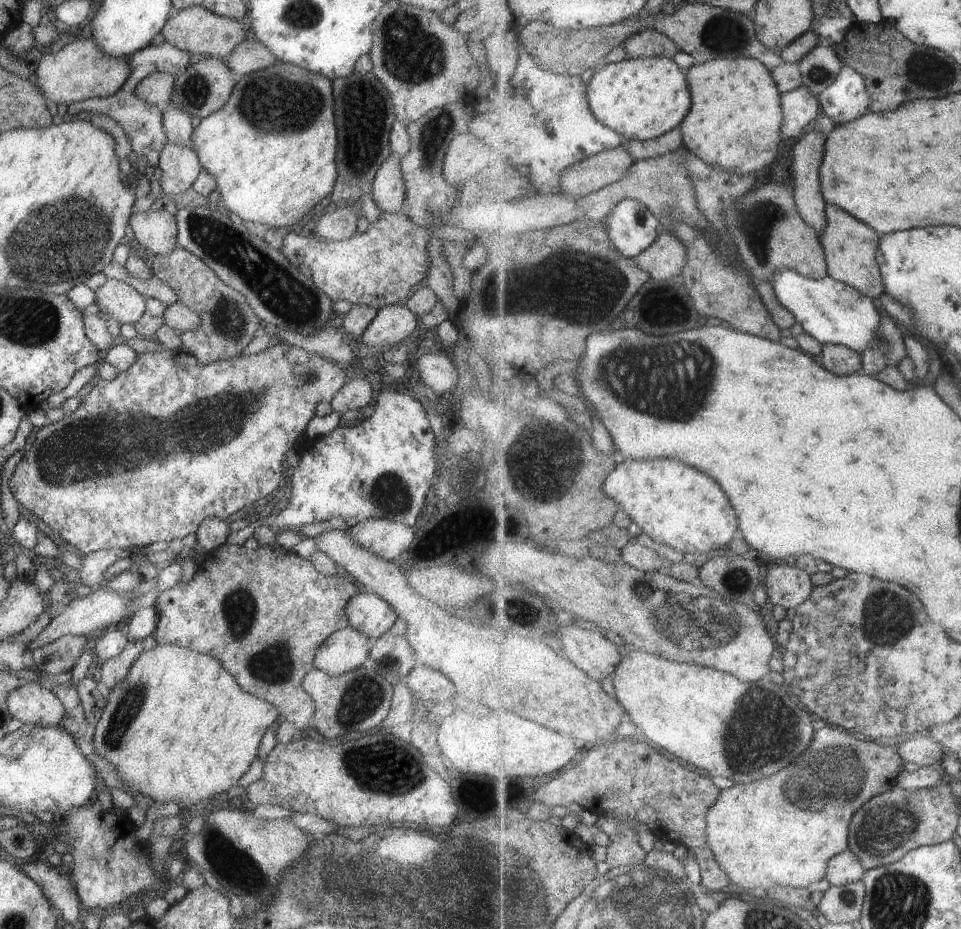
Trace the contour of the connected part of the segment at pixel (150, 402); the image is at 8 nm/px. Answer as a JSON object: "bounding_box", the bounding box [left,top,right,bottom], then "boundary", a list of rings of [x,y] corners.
{"bounding_box":[9,344,349,554],"boundary":[[[287,344],[270,345],[257,354],[220,359],[208,364],[201,364],[179,348],[137,354],[131,367],[119,371],[114,380],[98,380],[74,412],[65,415],[58,422],[39,428],[32,435],[23,457],[15,464],[9,479],[9,489],[19,508],[23,508],[41,527],[82,554],[102,549],[120,549],[122,552],[126,549],[136,550],[158,541],[165,540],[169,543],[176,538],[181,541],[188,534],[196,533],[203,518],[217,516],[226,519],[230,514],[277,491],[279,481],[284,477],[282,460],[285,452],[293,448],[298,435],[304,433],[306,424],[314,416],[316,404],[330,403],[337,390],[347,382],[349,379],[344,366]]]}

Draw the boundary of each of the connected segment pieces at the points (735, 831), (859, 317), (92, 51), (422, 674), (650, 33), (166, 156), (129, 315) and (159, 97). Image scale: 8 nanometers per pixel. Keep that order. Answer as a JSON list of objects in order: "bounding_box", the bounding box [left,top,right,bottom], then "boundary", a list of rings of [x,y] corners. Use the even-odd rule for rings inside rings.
[{"bounding_box":[707,714,904,892],"boundary":[[[815,714],[811,718],[817,734],[809,752],[805,752],[793,766],[785,768],[773,778],[723,790],[707,814],[707,835],[711,850],[723,870],[729,874],[731,883],[745,892],[755,888],[771,890],[779,884],[813,889],[818,882],[827,878],[831,860],[850,850],[850,826],[855,814],[875,796],[889,792],[899,783],[897,774],[904,762],[897,747],[883,746],[860,735],[855,738],[851,732],[839,732],[841,728],[825,724],[825,720],[817,718]]]},{"bounding_box":[772,268,879,355],"boundary":[[[783,268],[779,276],[772,276],[775,294],[780,304],[789,310],[804,332],[811,334],[821,345],[844,345],[859,355],[869,348],[877,348],[879,340],[879,312],[873,300],[850,285],[835,280],[805,278],[795,270]]]},{"bounding_box":[34,36,129,104],"boundary":[[[86,36],[77,41],[67,44],[65,48],[61,48],[55,54],[42,56],[39,64],[35,67],[37,78],[34,83],[39,90],[45,95],[47,100],[59,104],[71,104],[86,100],[89,98],[102,98],[119,89],[119,86],[127,80],[129,76],[129,66],[127,66],[127,56],[109,56],[105,52],[101,52],[93,38]]]},{"bounding_box":[407,666,453,702],"boundary":[[[415,666],[409,672],[407,688],[410,694],[415,694],[419,700],[443,702],[453,694],[453,684],[439,672],[433,672],[425,666]]]},{"bounding_box":[623,29,680,58],"boundary":[[[645,29],[635,33],[623,45],[623,50],[627,58],[654,58],[655,56],[664,56],[675,58],[680,49],[665,34],[657,30]]]},{"bounding_box":[153,143,201,200],"boundary":[[[167,143],[159,154],[153,178],[161,188],[161,194],[177,200],[191,188],[200,172],[201,164],[192,148]]]},{"bounding_box":[95,279,145,325],"boundary":[[[107,279],[95,290],[95,304],[101,308],[101,314],[113,317],[119,325],[131,325],[137,322],[145,311],[145,297],[135,288],[119,280]]]},{"bounding_box":[133,74,174,106],"boundary":[[[149,74],[135,86],[133,94],[137,101],[145,102],[147,105],[162,106],[171,97],[173,78],[174,76],[171,74]]]}]

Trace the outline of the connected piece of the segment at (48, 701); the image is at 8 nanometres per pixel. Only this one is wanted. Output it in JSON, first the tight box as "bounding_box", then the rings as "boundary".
{"bounding_box":[5,682,63,726],"boundary":[[[26,682],[5,698],[13,719],[38,726],[55,726],[63,717],[63,706],[48,685]]]}

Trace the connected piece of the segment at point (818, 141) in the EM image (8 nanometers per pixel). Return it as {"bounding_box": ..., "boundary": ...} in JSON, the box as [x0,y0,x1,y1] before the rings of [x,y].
{"bounding_box":[792,126,829,234],"boundary":[[[811,126],[803,138],[794,147],[794,176],[792,179],[795,204],[797,204],[799,215],[811,226],[815,228],[818,234],[824,234],[829,220],[827,217],[826,202],[823,198],[821,190],[821,182],[819,180],[819,168],[825,156],[825,138],[827,134],[823,134],[821,130],[817,130]]]}

